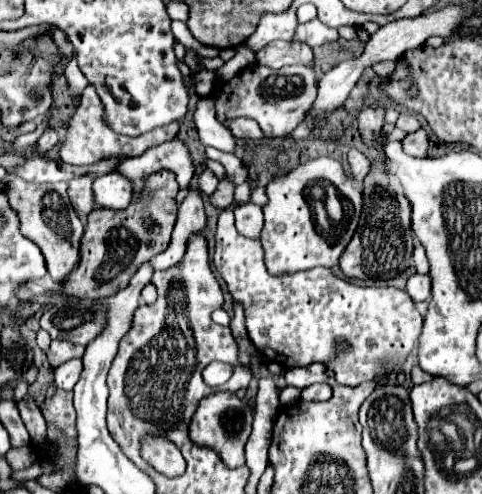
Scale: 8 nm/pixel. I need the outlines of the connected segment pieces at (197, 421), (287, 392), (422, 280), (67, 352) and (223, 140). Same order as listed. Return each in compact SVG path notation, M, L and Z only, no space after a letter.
M214 393L200 401L188 429L190 439L200 447L214 449L226 467L240 467L244 463L244 445L252 429L252 411L234 393Z
M288 385L286 389L280 391L280 401L282 401L282 405L286 407L286 405L294 405L294 403L298 403L298 401L300 401L300 393L302 393L302 389Z
M418 273L412 275L412 277L408 279L406 291L408 291L408 295L410 295L416 303L428 301L428 297L430 297L430 277L428 277L428 275L418 275Z
M52 341L50 351L48 351L46 355L48 355L50 367L56 369L58 365L66 363L68 359L82 357L82 353L84 353L84 347L82 347L82 345L72 345L72 343L68 343L68 341Z
M200 99L198 101L198 109L194 113L194 123L198 127L200 133L200 141L204 145L212 145L220 151L226 153L234 153L236 151L236 137L232 135L232 131L228 127L224 127L214 113L214 101Z

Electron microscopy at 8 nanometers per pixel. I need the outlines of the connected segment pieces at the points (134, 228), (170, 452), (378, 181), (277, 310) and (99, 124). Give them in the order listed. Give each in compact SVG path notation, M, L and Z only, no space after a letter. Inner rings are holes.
M158 171L150 175L150 189L142 201L132 201L128 209L94 209L88 215L88 225L82 237L82 265L64 281L64 293L84 299L110 297L126 289L130 277L154 255L166 251L170 233L176 223L176 195L178 181L172 171Z
M146 433L146 437L142 437L140 455L156 471L168 477L178 477L186 469L186 461L180 449L160 433Z
M368 107L358 115L358 129L362 141L372 149L372 169L364 179L364 201L362 201L362 219L352 241L348 243L346 251L340 257L340 269L348 279L394 279L402 271L412 265L412 251L414 251L414 235L410 231L412 223L412 205L406 199L402 185L392 173L388 171L386 159L382 157L384 149L378 145L376 137L380 135L384 125L384 109L382 107Z
M224 209L218 217L216 229L216 253L214 267L228 285L230 295L242 303L248 337L262 357L276 361L284 367L306 367L310 363L324 363L336 373L340 385L356 387L362 381L374 381L382 375L390 375L404 365L406 357L414 349L420 335L420 313L414 301L396 287L358 287L338 279L330 269L316 267L310 271L272 275L264 265L264 249L260 241L248 239L236 231L234 213ZM338 339L346 343L344 351L338 351Z
M88 85L82 93L80 107L68 119L66 139L60 147L60 161L68 163L68 165L94 165L94 163L110 159L110 157L138 157L144 151L148 151L150 147L156 147L160 143L176 139L178 131L180 131L180 123L174 121L170 125L162 126L162 129L152 129L152 131L144 133L142 137L136 137L136 139L118 137L116 133L110 133L110 129L106 129L106 123L102 121L102 103L98 101L98 93L94 91L94 85Z

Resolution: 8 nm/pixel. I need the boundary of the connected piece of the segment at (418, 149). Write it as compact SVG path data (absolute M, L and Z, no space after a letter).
M418 129L414 133L408 133L400 143L402 143L404 153L408 153L408 155L414 155L414 157L424 157L426 155L428 137L426 137L426 131L424 129Z

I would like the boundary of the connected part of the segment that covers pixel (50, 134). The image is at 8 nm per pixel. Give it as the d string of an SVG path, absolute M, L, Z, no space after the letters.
M48 129L48 131L38 139L38 143L36 143L36 153L40 153L40 155L48 153L56 143L58 143L58 133L56 133L54 129Z

